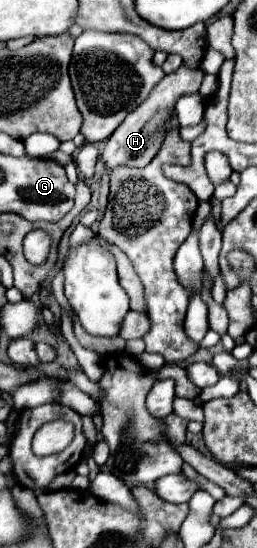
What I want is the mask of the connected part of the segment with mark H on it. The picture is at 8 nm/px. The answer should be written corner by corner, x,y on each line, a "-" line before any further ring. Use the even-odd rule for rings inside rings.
181,64
179,70
175,74
167,74
155,88
153,92
149,94
149,98
137,106
123,122
121,126
111,134
105,150
103,150
103,160
105,160
105,166
107,168
115,168
119,164
127,164
127,166
135,166
135,168
143,168
151,162
151,158
157,154
161,142
163,142
163,134
167,130
167,124
169,118
171,118
171,112
173,112
173,106
175,102
183,96
183,94
189,94
189,92
197,92
201,82
203,82
203,76
205,72
201,70
201,66
195,66
195,68
189,68
187,64

